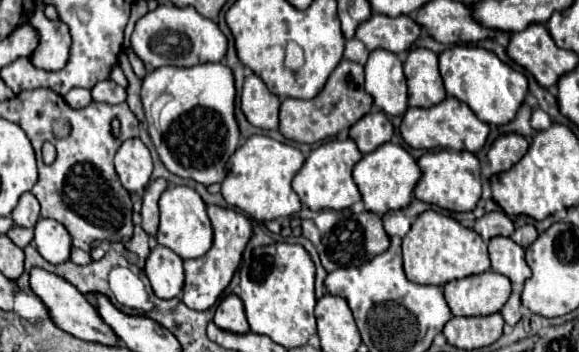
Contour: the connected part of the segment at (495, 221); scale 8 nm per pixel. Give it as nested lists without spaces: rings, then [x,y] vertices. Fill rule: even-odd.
[[[491,211],[491,213],[485,213],[481,219],[477,219],[475,225],[473,225],[473,229],[485,241],[491,241],[497,235],[509,237],[513,233],[513,221],[503,211]]]

